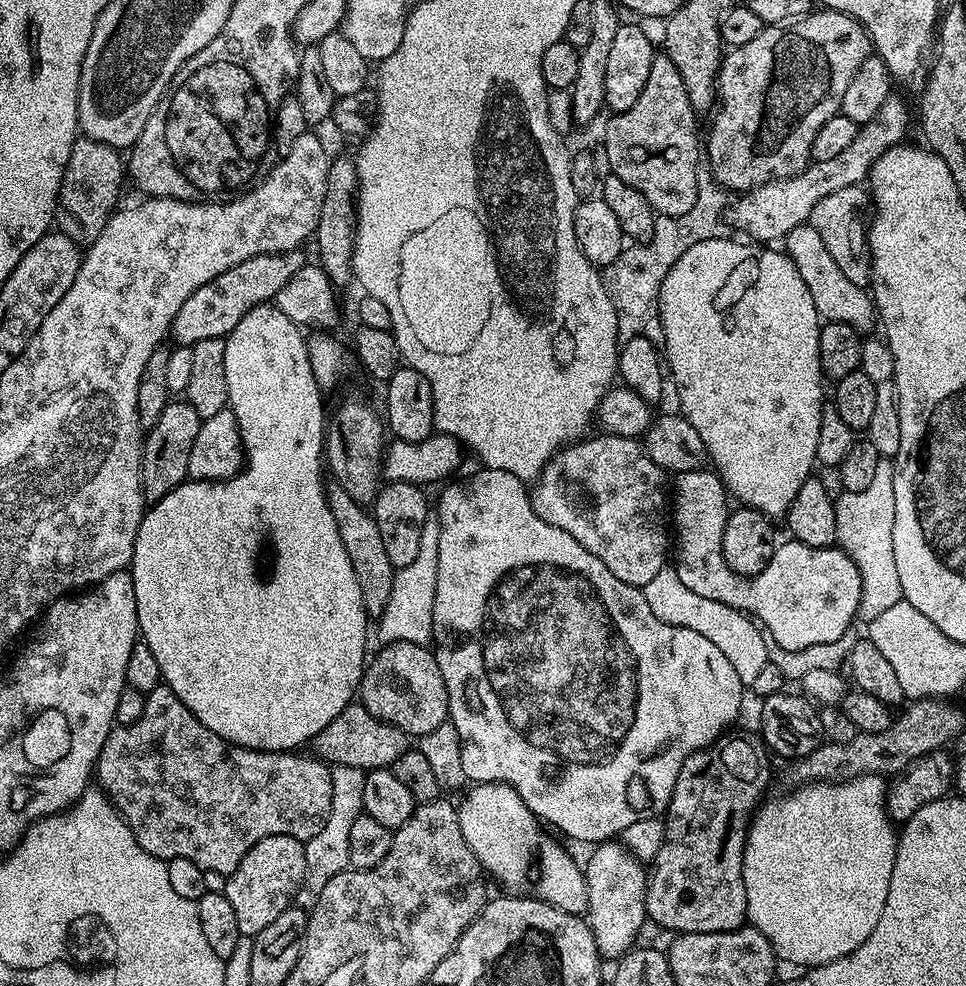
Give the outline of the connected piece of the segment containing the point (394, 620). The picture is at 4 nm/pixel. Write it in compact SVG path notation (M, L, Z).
M430 518L424 523L422 538L418 546L418 558L410 566L395 569L392 577L390 598L386 610L378 617L374 632L381 636L381 641L401 640L411 644L427 645L432 640L432 619L434 618L434 594L438 582L438 534L440 522Z

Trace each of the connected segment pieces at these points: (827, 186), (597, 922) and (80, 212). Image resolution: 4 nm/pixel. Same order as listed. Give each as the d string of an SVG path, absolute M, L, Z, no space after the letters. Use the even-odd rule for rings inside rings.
M893 94L882 104L882 108L878 110L878 114L870 120L869 123L861 125L856 132L856 136L850 146L845 151L838 154L835 158L826 160L818 160L809 163L803 172L796 176L790 176L787 180L771 180L768 184L763 184L757 188L753 188L751 192L745 192L737 195L736 200L732 204L732 224L740 232L745 232L745 237L751 238L756 242L780 242L785 236L790 234L790 230L794 230L794 226L799 224L807 224L811 221L814 206L818 206L818 202L826 196L835 192L835 190L846 189L851 185L861 185L868 176L868 172L872 169L874 162L878 160L888 149L892 149L894 145L901 143L907 136L908 124L910 122L910 114L899 95Z
M605 842L591 849L582 871L588 891L586 919L594 934L594 942L605 961L615 962L633 947L640 927L646 924L644 899L648 888L648 872L634 853L620 842Z
M81 135L70 150L70 162L62 174L60 196L56 200L55 227L66 238L81 246L87 246L102 234L106 222L117 207L120 183L126 180L126 164L121 153L97 140Z

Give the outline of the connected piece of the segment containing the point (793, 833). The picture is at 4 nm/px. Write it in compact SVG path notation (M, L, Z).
M869 774L852 780L809 782L791 790L769 804L761 803L751 817L742 874L751 927L767 938L777 961L801 964L807 970L849 956L878 926L890 890L898 832L888 816L885 777Z

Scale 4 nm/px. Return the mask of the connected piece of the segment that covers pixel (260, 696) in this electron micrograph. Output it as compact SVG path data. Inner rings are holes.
M275 303L259 304L254 306L254 310L250 310L240 322L238 326L234 326L234 330L224 340L226 346L226 390L228 391L228 407L236 416L236 427L240 430L240 442L244 445L244 466L231 476L229 480L194 480L189 479L183 484L179 484L174 490L170 490L170 494L166 494L166 498L155 501L145 511L142 522L138 526L138 534L136 541L132 547L132 563L130 571L132 573L132 581L134 582L134 598L136 599L136 617L140 623L139 635L142 637L143 643L150 646L150 651L154 653L154 658L158 662L158 670L162 677L163 683L169 688L175 696L192 711L194 718L198 718L198 722L202 722L202 726L206 726L210 730L214 730L214 734L218 734L222 739L228 740L231 744L240 744L243 748L258 748L262 752L291 752L299 749L299 744L315 741L316 735L320 733L326 726L330 726L330 722L334 722L334 718L338 718L338 714L342 714L342 710L346 710L348 704L353 703L354 697L357 695L360 679L364 676L366 667L366 655L364 656L364 647L368 644L368 632L370 636L370 617L364 611L364 599L362 598L362 590L358 586L358 578L354 578L354 566L350 566L350 558L346 554L346 546L342 546L342 537L338 534L338 522L334 518L334 514L328 505L328 494L326 491L326 483L324 484L324 476L326 480L326 464L324 454L324 433L326 431L326 412L324 416L324 400L320 383L316 380L314 370L310 366L310 358L308 357L308 341L302 328L290 318L282 314L280 309L276 308Z

